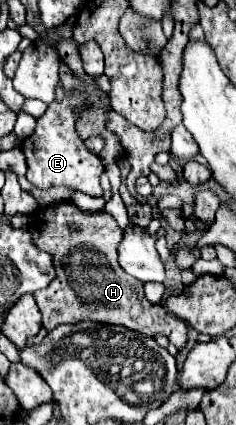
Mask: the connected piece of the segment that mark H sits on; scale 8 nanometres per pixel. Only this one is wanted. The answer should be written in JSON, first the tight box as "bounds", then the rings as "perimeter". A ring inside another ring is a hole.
{"bounds":[29,202,187,348],"perimeter":[[[65,202],[63,206],[67,206],[67,218],[59,218],[57,222],[45,220],[47,210],[39,210],[37,220],[29,228],[33,244],[39,250],[49,252],[55,270],[63,274],[57,276],[45,290],[33,294],[43,314],[43,328],[53,330],[61,324],[77,324],[83,320],[99,324],[119,324],[147,336],[165,334],[177,348],[183,348],[187,342],[187,324],[167,312],[163,306],[151,304],[143,296],[141,282],[133,276],[127,276],[127,272],[119,268],[117,248],[119,240],[123,240],[123,230],[113,220],[113,216],[81,216],[79,210],[71,210],[73,206],[69,202]]]}

